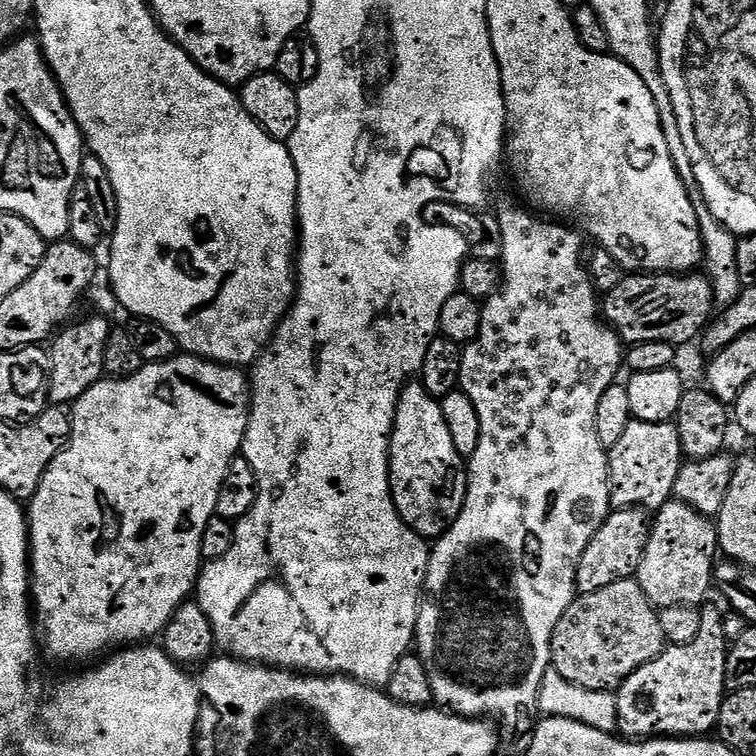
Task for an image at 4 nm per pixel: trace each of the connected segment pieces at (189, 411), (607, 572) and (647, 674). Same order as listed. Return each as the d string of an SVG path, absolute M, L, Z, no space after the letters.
M177 354L166 362L158 362L157 364L145 364L139 368L133 376L125 376L123 378L102 378L94 386L90 386L90 390L86 390L86 394L82 394L82 398L78 398L75 404L71 405L72 414L72 436L68 439L68 444L58 454L58 458L54 458L54 462L50 462L50 466L46 470L46 474L42 474L42 482L38 486L38 490L32 499L27 501L26 515L28 518L28 546L30 549L30 595L34 601L34 616L38 621L39 631L42 633L42 644L48 647L48 652L56 660L88 660L91 656L99 657L101 654L107 653L109 650L123 650L129 646L140 646L151 636L159 637L165 626L172 621L172 615L176 613L177 608L189 599L195 593L196 581L200 578L200 570L202 561L202 533L206 530L206 522L210 522L210 518L216 515L216 507L218 506L218 490L222 490L222 481L226 479L226 470L230 470L230 462L234 462L236 456L241 455L244 447L244 439L246 438L246 426L248 419L252 413L252 385L249 377L244 376L239 367L231 364L215 364L213 360L203 360L200 356L191 354Z
M617 508L609 511L604 524L590 538L582 558L578 558L576 567L576 591L581 596L594 594L614 582L633 579L642 566L642 554L646 554L646 542L650 542L652 520L643 508Z
M712 602L700 608L702 630L698 630L698 638L686 646L673 644L665 647L658 658L646 662L622 686L616 689L616 705L618 706L619 735L624 738L700 738L711 733L718 722L718 710L722 710L722 702L726 695L726 658L730 642L726 638L724 612L716 609Z

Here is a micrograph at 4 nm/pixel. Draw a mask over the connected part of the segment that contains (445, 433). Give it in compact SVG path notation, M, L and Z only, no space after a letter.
M409 382L405 384L404 389L400 391L400 401L396 407L396 417L392 423L392 434L388 441L388 477L390 478L390 490L392 491L392 501L398 510L398 514L419 536L425 538L439 538L443 536L444 531L455 522L458 514L464 505L464 499L468 493L468 470L465 457L458 454L454 446L454 438L450 438L450 429L446 426L446 418L442 415L442 406L440 401L434 399L430 393L424 389L423 384L419 382Z

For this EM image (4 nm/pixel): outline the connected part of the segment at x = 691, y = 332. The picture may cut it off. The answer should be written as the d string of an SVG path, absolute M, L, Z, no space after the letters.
M693 270L683 274L674 272L654 272L651 274L628 274L622 282L618 282L615 290L610 290L602 300L602 316L611 327L615 328L616 335L620 337L625 345L631 346L633 344L641 344L642 342L670 342L671 344L679 345L682 343L690 343L695 341L697 337L703 333L706 325L713 319L714 311L714 297L712 295L712 281L708 279L707 275L701 274L699 271Z

